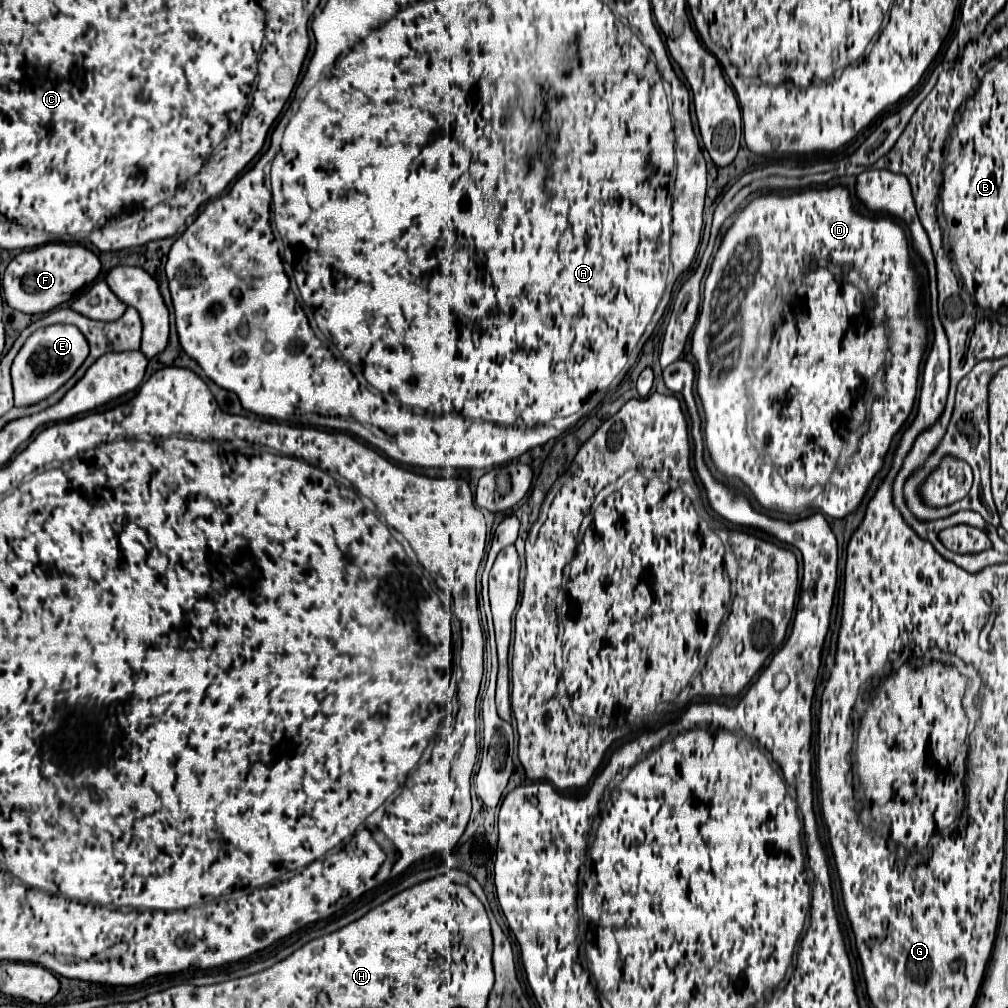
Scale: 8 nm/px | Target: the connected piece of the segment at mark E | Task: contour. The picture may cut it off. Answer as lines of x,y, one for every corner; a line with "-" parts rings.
52,324
48,328
36,330
22,350
18,352
12,364
12,384
14,384
14,404
28,406
48,398
64,382
68,382
74,372
82,366
88,356
88,342
76,326
70,324

